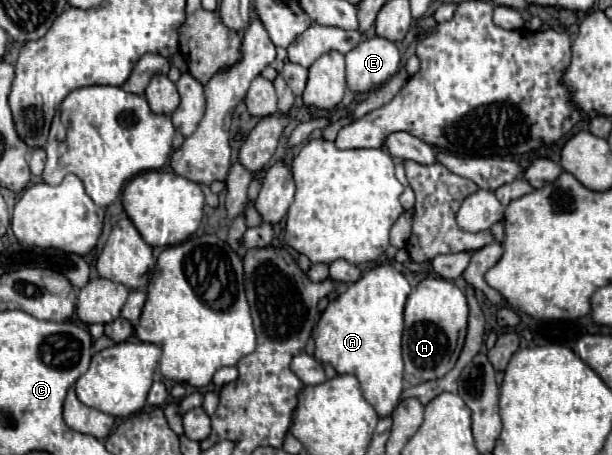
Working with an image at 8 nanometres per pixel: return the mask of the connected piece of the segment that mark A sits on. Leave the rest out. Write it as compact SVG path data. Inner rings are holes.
M391 264L375 266L369 272L365 272L357 282L353 282L341 296L337 296L335 302L329 302L327 310L321 314L321 320L313 332L313 340L317 346L315 358L321 360L323 364L331 364L337 370L337 374L357 376L367 402L377 410L379 416L389 416L403 392L403 312L409 292L411 286L399 270L395 270Z

